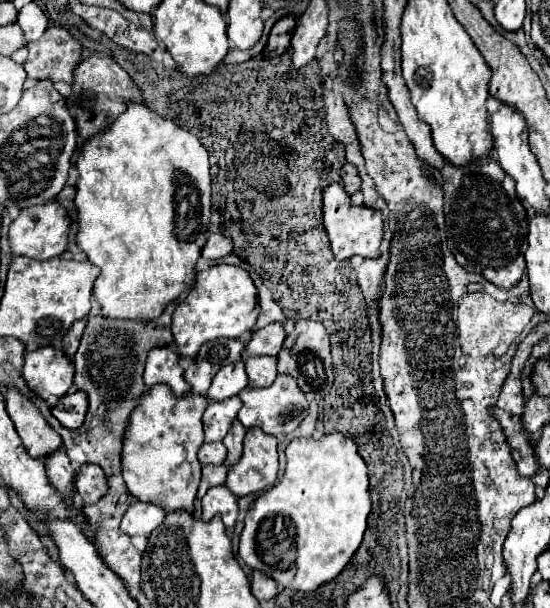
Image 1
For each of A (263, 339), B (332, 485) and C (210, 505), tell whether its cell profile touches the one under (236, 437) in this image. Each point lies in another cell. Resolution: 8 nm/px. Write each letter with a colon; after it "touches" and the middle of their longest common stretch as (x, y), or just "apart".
A: apart
B: apart
C: apart

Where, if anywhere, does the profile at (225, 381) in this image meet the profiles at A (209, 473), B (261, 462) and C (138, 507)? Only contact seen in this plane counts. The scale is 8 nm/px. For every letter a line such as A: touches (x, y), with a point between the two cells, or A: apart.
A: apart
B: apart
C: apart

